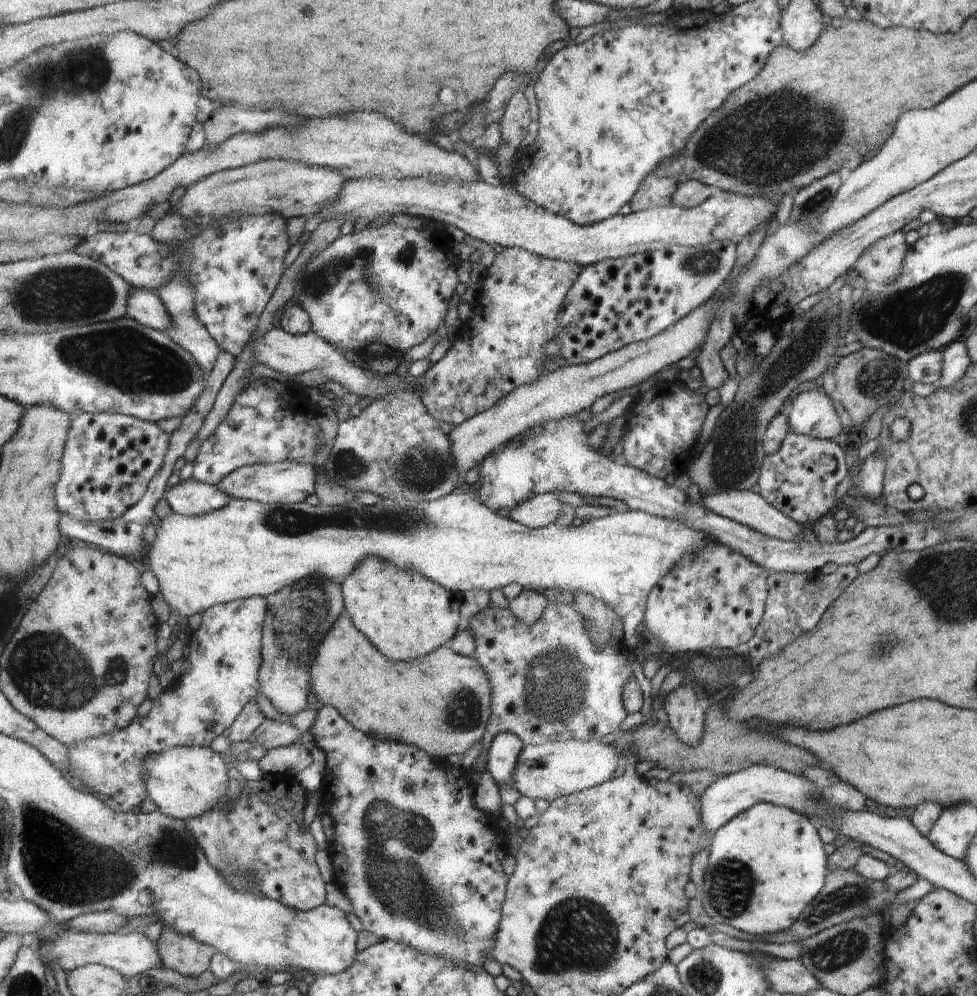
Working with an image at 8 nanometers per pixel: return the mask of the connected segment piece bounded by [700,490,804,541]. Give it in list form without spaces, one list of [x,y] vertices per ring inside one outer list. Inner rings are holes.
[[[750,490],[708,491],[702,494],[700,503],[713,513],[739,522],[740,524],[749,525],[751,529],[775,539],[796,541],[798,540],[797,536],[804,529],[804,526],[799,525],[795,520],[776,510],[767,500],[762,498],[762,495]]]

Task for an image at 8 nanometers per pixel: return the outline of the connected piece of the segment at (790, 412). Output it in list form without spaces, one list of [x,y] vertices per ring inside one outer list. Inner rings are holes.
[[[822,388],[798,393],[786,411],[790,431],[834,440],[842,432],[842,424],[830,399]]]

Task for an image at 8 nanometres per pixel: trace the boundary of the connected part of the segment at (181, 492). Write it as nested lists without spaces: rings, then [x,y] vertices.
[[[193,476],[170,487],[166,499],[176,512],[184,516],[198,516],[223,509],[232,497],[218,488],[218,485],[199,481]]]

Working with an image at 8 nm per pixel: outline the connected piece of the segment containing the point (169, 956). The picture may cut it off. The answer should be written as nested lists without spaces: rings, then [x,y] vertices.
[[[166,925],[162,938],[157,944],[160,948],[162,966],[181,972],[187,977],[199,977],[211,968],[214,956],[219,953],[212,945],[199,941]]]

